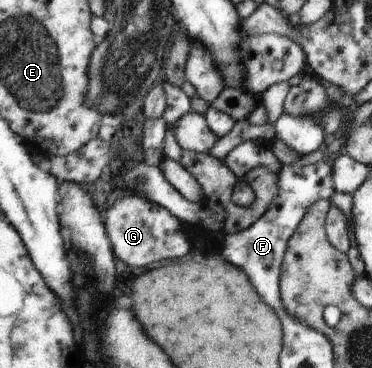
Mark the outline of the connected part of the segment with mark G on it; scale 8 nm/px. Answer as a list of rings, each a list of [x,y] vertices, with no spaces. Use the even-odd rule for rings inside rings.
[[[131,193],[107,212],[104,223],[115,256],[119,256],[129,268],[145,268],[153,262],[181,258],[189,252],[189,244],[183,238],[177,220],[178,218],[162,205]]]

